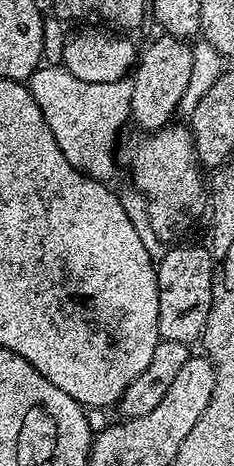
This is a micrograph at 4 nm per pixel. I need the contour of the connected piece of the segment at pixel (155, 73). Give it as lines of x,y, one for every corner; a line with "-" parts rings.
160,35
157,41
142,49
130,77
133,83
131,120
136,121
140,131
162,129
175,118
179,100
189,84
192,48
187,40

